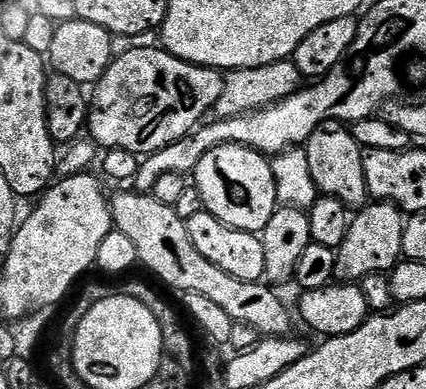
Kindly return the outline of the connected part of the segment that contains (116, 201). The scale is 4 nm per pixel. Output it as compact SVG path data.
M130 191L110 197L111 219L117 231L127 235L133 246L137 246L142 267L147 267L161 283L176 288L179 294L192 292L209 298L209 302L221 306L221 310L229 314L231 321L253 326L264 337L286 336L292 331L291 316L274 287L263 282L233 278L233 274L225 274L225 270L213 266L213 262L209 262L209 258L204 258L197 251L197 246L193 246L187 222L177 218L174 208L165 206L165 202L157 202L155 196L146 192Z

